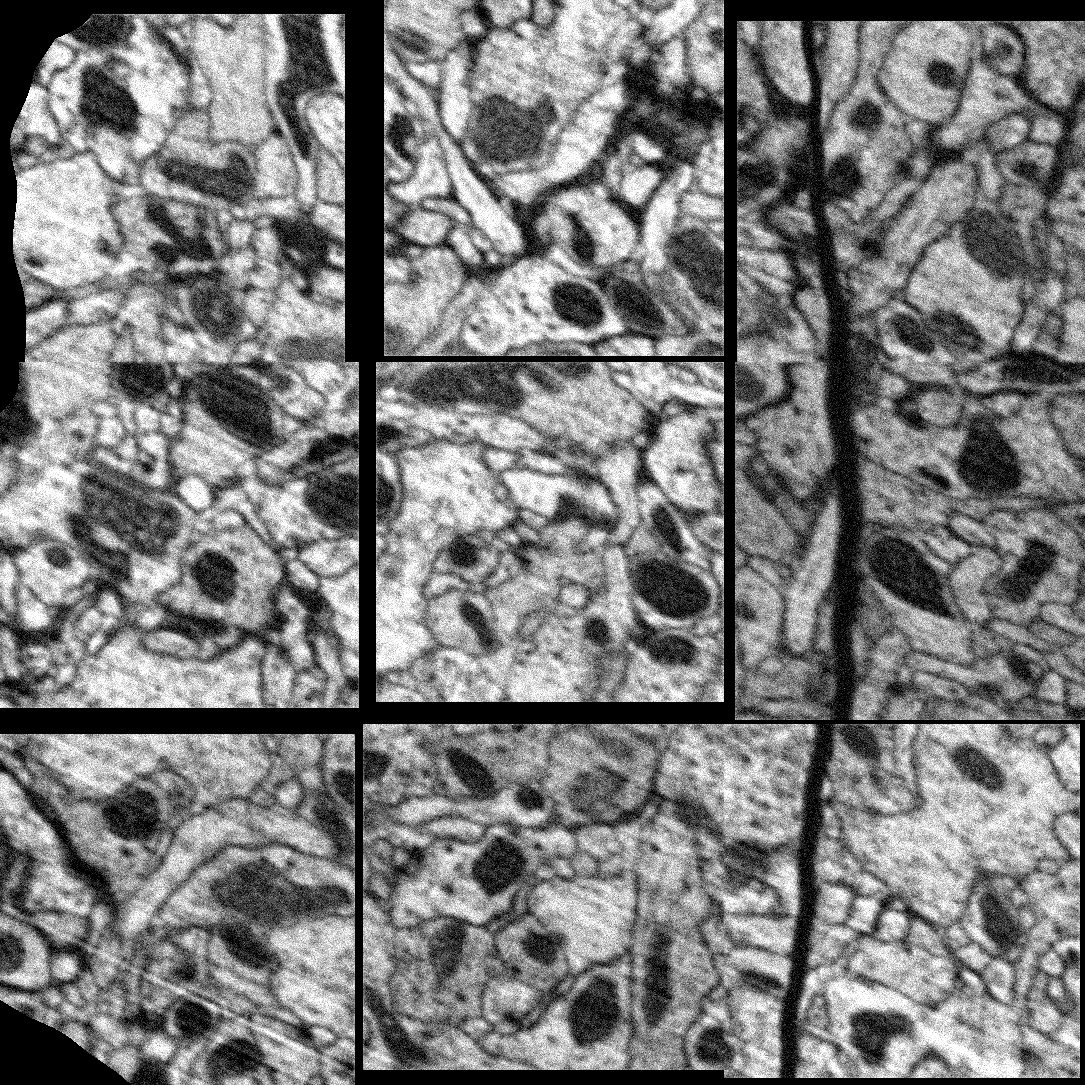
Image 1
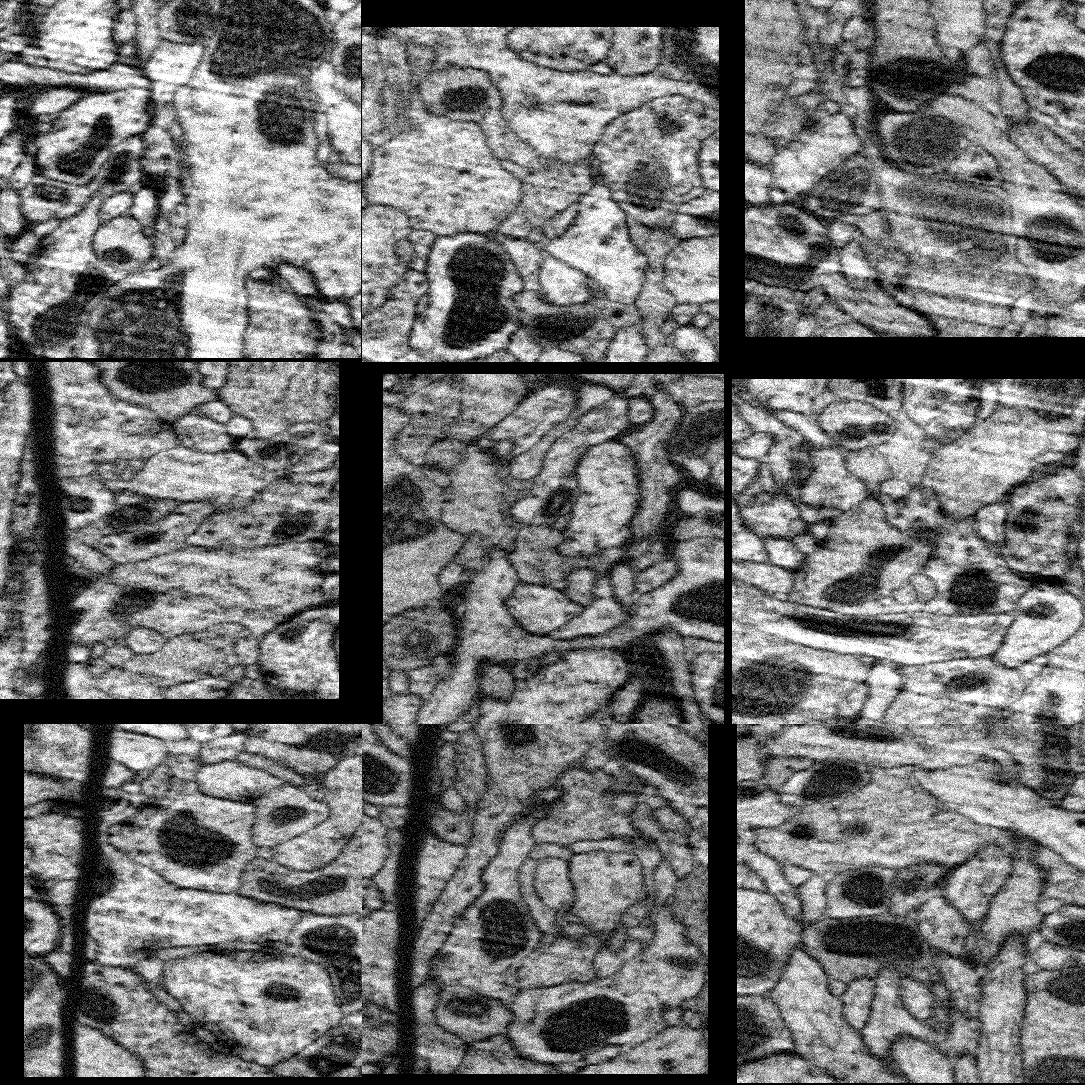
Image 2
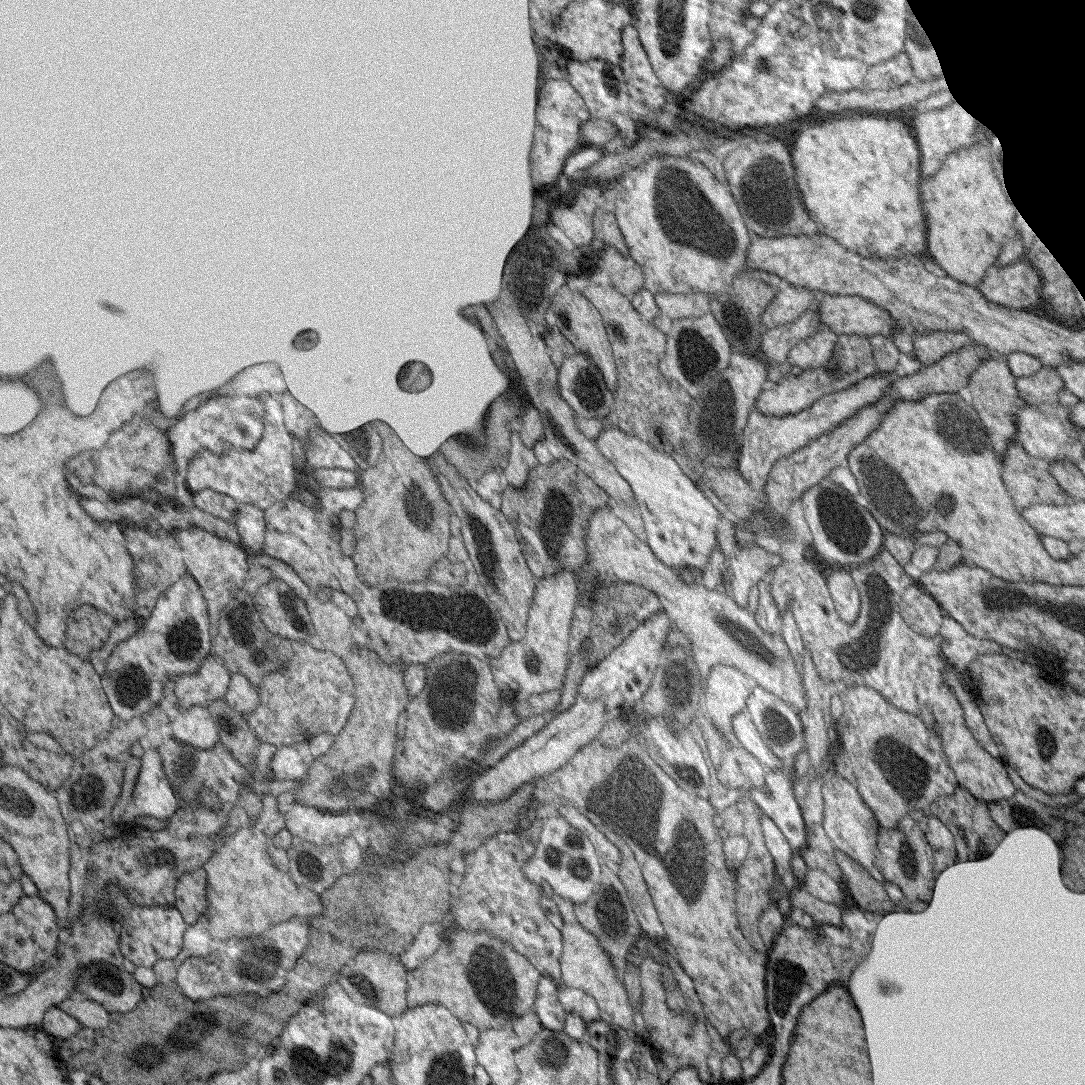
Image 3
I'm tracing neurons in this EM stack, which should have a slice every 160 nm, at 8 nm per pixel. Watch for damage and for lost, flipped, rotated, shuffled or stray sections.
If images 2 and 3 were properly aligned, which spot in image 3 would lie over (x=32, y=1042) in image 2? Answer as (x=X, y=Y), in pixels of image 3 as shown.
(x=954, y=487)

